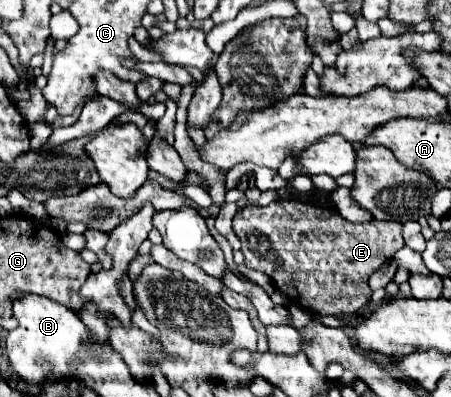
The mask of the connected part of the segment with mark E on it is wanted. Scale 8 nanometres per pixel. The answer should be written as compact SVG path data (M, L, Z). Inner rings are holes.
M292 198L274 200L268 206L242 206L234 216L234 232L242 240L242 254L246 268L264 272L270 276L280 292L284 292L290 304L298 304L314 314L344 316L354 314L370 304L372 290L368 286L370 274L394 258L394 254L404 246L402 224L400 222L378 222L370 220L364 224L346 222L336 210L322 208L314 202Z

